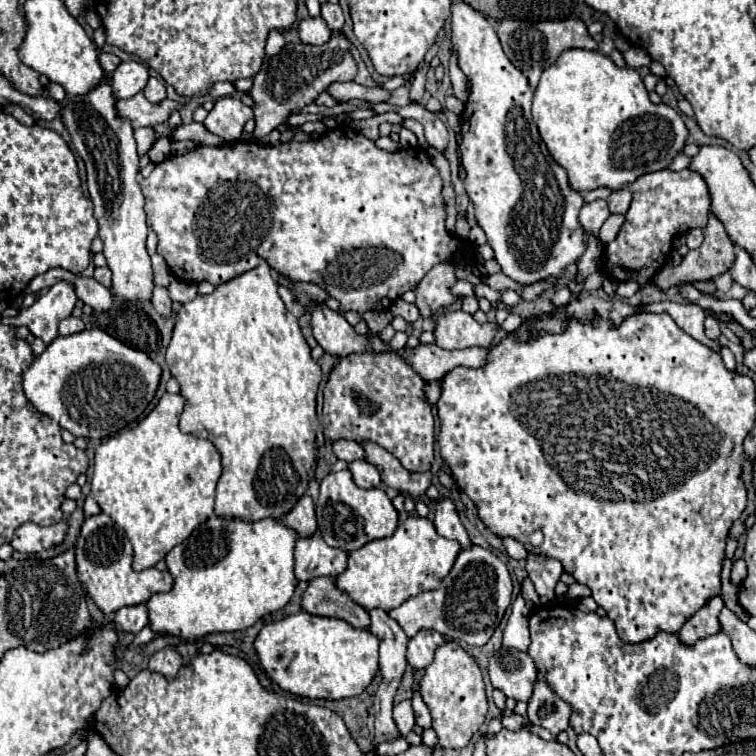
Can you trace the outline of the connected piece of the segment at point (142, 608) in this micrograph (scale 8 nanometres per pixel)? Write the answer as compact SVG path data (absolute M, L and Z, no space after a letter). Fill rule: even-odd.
M132 605L132 607L122 607L120 611L114 613L114 625L118 631L124 633L138 633L142 627L148 625L148 613L146 605Z

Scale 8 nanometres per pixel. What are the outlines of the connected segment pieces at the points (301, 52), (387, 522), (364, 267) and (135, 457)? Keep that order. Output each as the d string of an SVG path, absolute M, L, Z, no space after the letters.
M340 35L332 37L328 43L320 45L306 45L306 43L286 43L284 49L274 55L272 59L264 59L260 71L254 75L254 83L248 91L254 105L254 137L262 139L272 129L276 129L284 119L304 109L306 105L314 103L314 99L328 89L334 81L352 81L356 77L356 63L352 61L352 55L348 51L350 41Z
M338 471L328 473L324 481L320 483L320 497L316 503L316 517L318 517L318 531L320 537L336 549L342 549L346 553L360 549L362 545L390 537L398 525L398 511L394 509L392 501L382 489L360 489L352 477L350 471Z
M336 127L328 133L324 133L320 139L316 141L304 141L304 143L280 143L280 145L260 145L256 141L236 141L230 145L222 145L222 147L204 147L198 145L196 149L184 153L184 155L170 155L164 161L160 161L154 171L150 173L150 177L142 179L140 183L146 205L146 217L148 217L148 225L156 231L158 235L158 253L166 259L170 271L176 275L176 279L182 281L190 281L190 283L200 283L200 281L210 281L212 285L220 285L226 283L238 275L242 275L244 271L254 269L260 263L260 257L268 261L268 265L276 271L282 273L286 279L290 281L308 281L308 283L316 283L318 287L322 287L330 297L338 299L340 309L338 313L346 313L346 311L358 311L358 313L366 313L366 311L384 311L390 309L390 305L404 293L410 289L416 289L416 285L420 283L420 279L440 261L454 261L454 257L464 257L466 253L466 243L460 237L450 237L446 233L444 227L444 201L442 201L442 179L438 169L430 163L428 155L424 149L420 147L412 147L412 149L400 149L394 153L382 151L374 145L374 141L370 141L368 137L364 137L358 131L352 131L350 127Z
M164 393L154 411L140 421L136 427L126 429L110 439L106 439L94 455L94 475L92 475L92 497L100 509L118 523L128 535L134 547L134 571L144 571L154 567L166 553L182 543L204 519L214 513L214 491L222 473L222 463L216 447L210 441L196 439L178 429L178 419L184 409L182 395Z

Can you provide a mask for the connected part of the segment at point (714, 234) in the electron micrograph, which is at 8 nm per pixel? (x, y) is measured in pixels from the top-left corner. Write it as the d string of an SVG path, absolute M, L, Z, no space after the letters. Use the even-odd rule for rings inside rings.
M710 215L708 225L704 227L704 243L698 249L688 251L678 267L664 267L656 275L656 283L666 289L682 281L712 281L714 277L726 273L734 259L734 243L730 241L724 225Z

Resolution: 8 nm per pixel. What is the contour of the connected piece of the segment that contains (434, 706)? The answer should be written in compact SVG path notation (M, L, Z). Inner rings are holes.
M446 641L436 649L434 661L422 673L420 695L432 713L432 729L438 735L436 747L440 749L466 747L486 719L488 701L480 665L456 641Z

